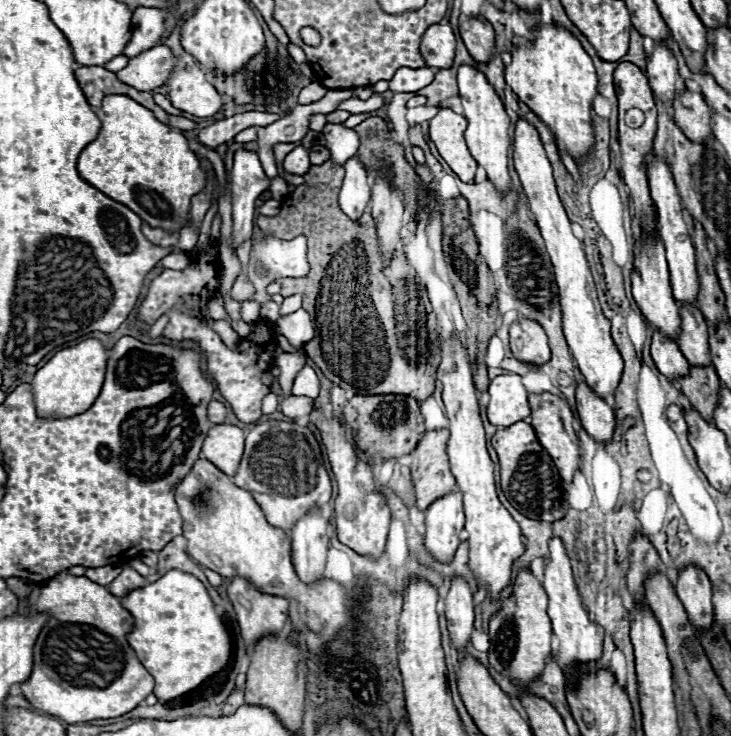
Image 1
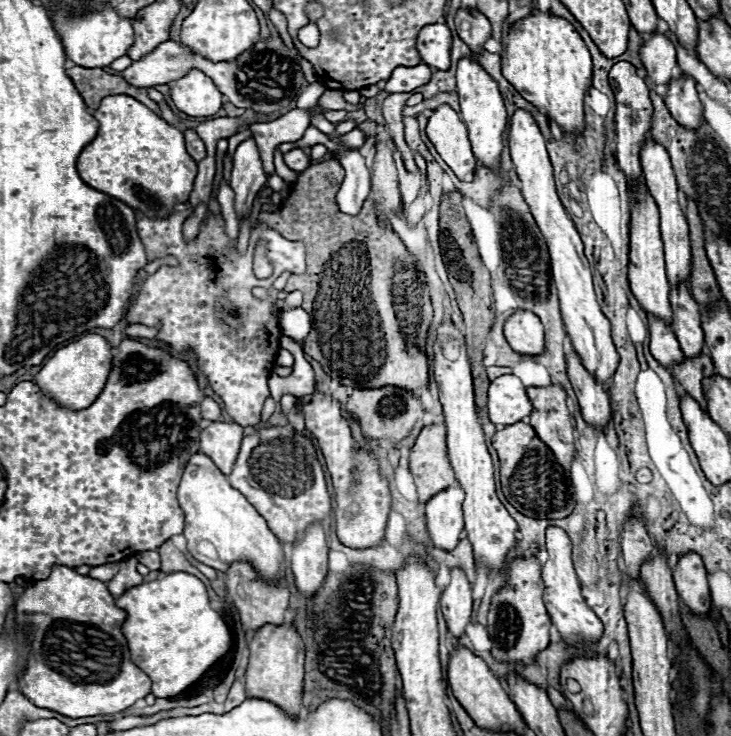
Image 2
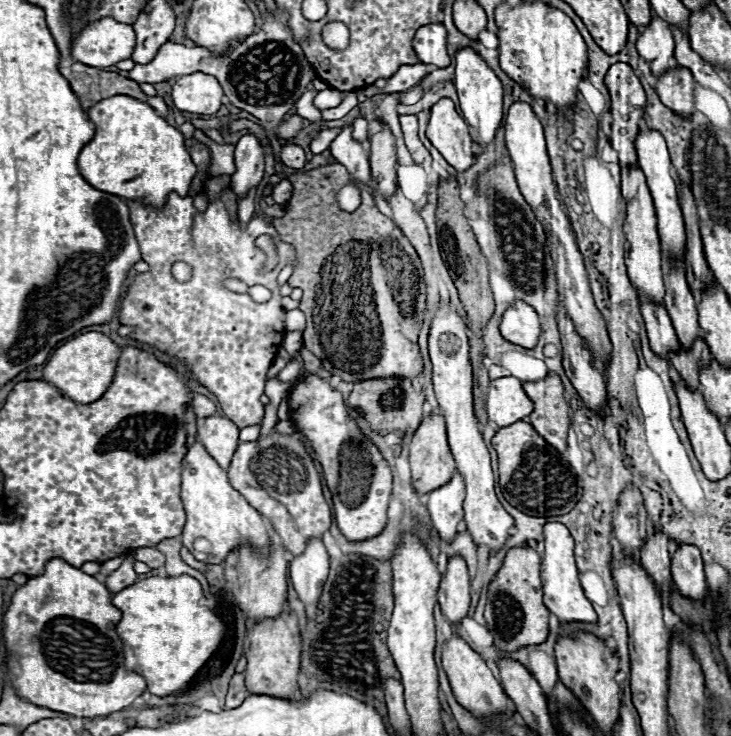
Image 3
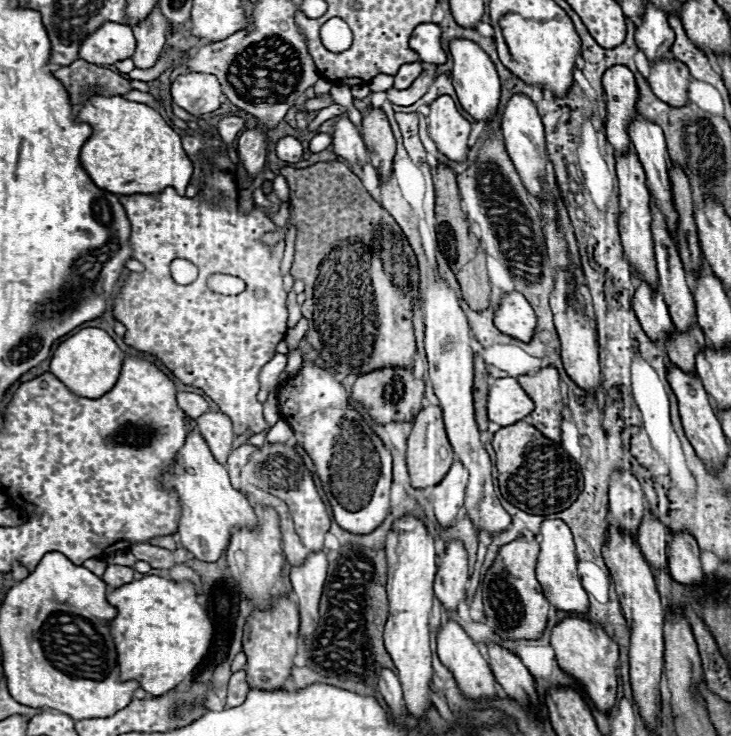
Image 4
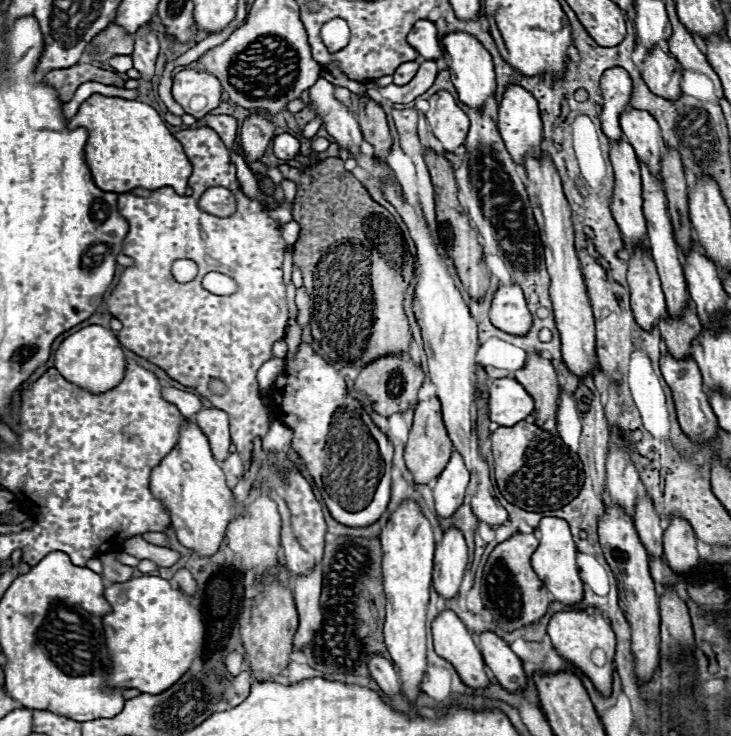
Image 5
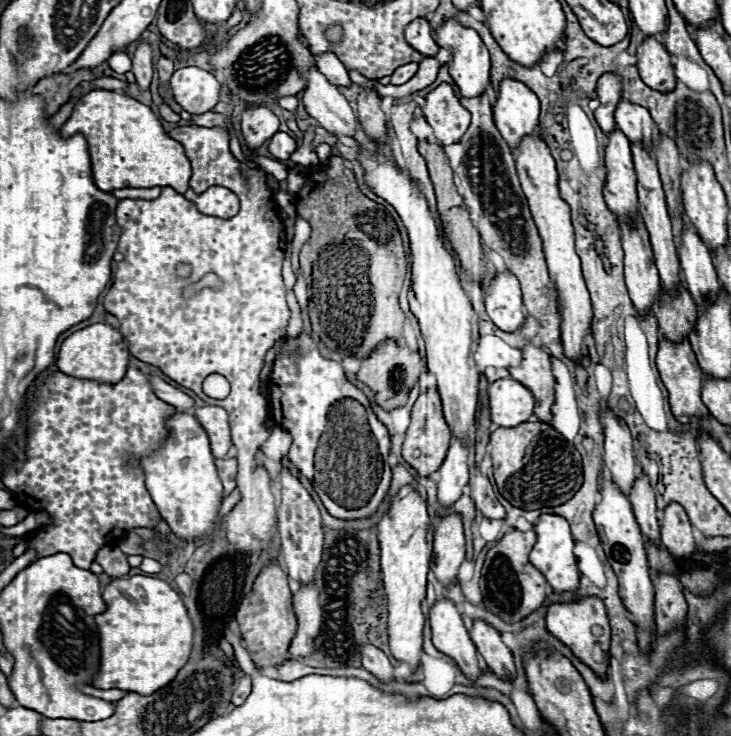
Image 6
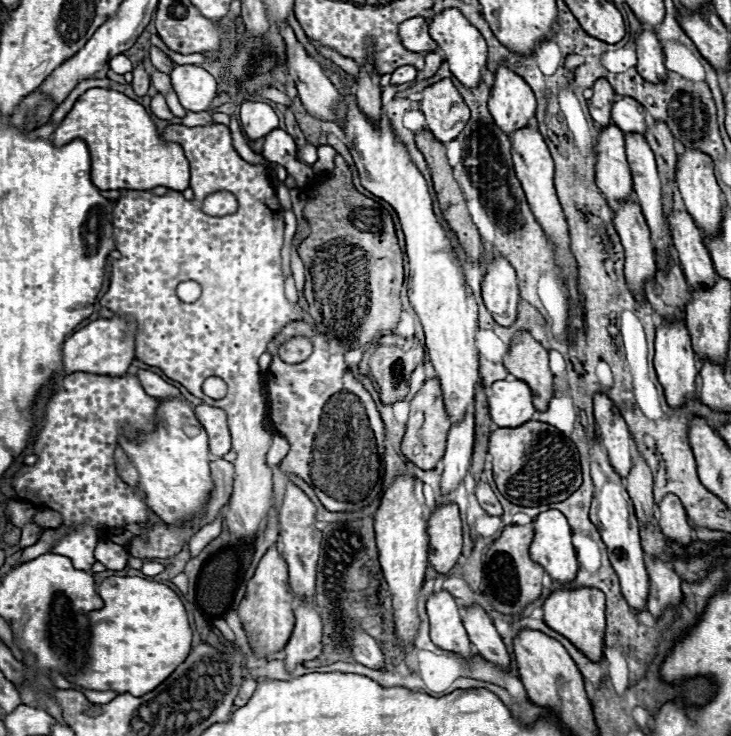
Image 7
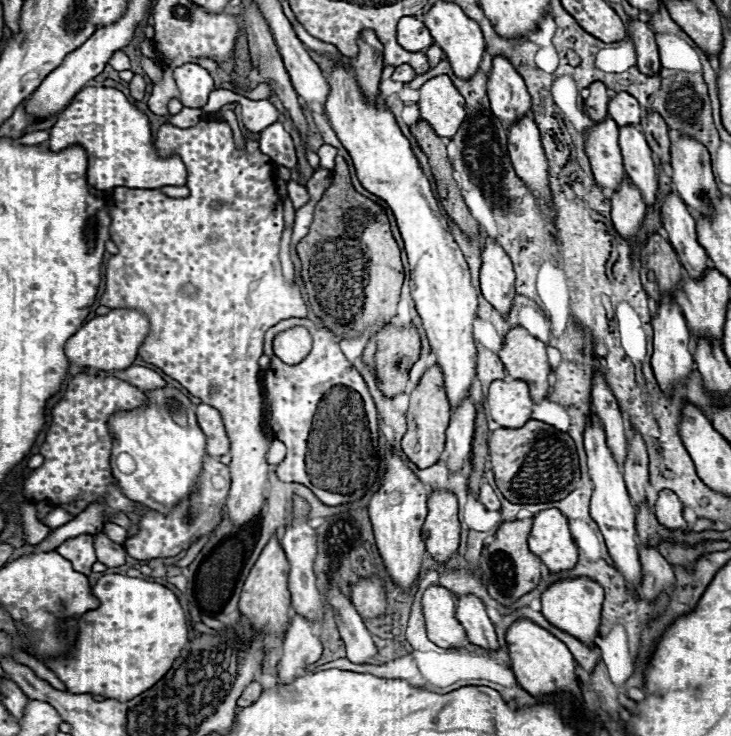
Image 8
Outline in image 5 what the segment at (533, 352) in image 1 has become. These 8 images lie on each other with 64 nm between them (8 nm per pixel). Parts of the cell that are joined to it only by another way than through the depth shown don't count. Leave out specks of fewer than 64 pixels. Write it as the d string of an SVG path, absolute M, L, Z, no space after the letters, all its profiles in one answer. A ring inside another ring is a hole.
M518 284L500 286L490 308L490 318L496 328L506 334L526 336L532 328L532 314L526 306Z

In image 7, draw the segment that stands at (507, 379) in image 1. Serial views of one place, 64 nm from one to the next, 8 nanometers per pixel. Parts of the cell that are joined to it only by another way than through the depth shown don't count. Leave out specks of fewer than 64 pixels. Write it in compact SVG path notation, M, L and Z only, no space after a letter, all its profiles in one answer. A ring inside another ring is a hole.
M498 380L488 390L492 422L500 428L516 428L532 418L532 392L522 380Z

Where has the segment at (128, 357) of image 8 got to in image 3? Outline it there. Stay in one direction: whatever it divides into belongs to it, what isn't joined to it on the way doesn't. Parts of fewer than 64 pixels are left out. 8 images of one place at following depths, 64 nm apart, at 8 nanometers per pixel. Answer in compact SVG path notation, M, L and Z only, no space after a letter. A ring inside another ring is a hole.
M100 332L80 334L52 354L52 358L46 362L42 370L42 380L50 382L72 402L78 402L78 404L96 402L108 390L114 378L114 362L118 360L118 354L120 354L120 348L108 336Z

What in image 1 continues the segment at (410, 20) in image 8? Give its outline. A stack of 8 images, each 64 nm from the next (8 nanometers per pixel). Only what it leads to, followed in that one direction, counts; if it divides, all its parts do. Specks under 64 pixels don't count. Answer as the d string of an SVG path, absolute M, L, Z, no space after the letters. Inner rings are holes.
M448 24L430 26L420 44L426 66L430 68L450 68L456 54L456 36Z

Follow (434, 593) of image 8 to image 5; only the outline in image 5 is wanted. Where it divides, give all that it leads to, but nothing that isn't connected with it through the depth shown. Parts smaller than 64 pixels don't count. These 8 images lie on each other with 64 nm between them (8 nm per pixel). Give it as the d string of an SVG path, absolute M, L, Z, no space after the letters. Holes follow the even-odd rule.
M452 610L438 614L438 618L432 622L432 636L436 654L454 666L466 686L474 690L490 686L482 652L474 646L472 634Z

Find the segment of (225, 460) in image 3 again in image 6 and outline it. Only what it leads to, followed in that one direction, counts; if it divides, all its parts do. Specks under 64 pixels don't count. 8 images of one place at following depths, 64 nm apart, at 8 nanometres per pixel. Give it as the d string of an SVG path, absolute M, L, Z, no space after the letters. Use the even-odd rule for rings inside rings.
M202 406L194 410L194 416L202 424L202 428L208 432L214 458L226 458L232 446L226 410L222 410L220 406Z

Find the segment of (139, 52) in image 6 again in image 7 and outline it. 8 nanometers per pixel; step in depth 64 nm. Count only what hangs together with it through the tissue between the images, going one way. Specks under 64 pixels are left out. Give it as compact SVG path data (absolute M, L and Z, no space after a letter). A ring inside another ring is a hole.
M138 64L138 66L132 70L132 74L134 74L134 80L132 80L134 92L136 92L138 96L144 96L144 94L148 92L148 86L150 86L150 74L148 74L146 66L144 66L144 64Z

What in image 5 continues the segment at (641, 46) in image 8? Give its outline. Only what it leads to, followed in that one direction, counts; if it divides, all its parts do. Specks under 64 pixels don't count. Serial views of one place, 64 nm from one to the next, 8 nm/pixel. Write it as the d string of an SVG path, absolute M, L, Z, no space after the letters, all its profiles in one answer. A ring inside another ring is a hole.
M658 46L646 54L642 78L660 98L678 100L682 94L682 66L676 58L662 52Z

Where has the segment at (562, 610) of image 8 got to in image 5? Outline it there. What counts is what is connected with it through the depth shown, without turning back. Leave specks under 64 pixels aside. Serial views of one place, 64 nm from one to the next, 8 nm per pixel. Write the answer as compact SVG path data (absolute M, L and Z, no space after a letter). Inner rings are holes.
M570 610L570 612L558 612L552 616L550 624L548 624L548 634L552 640L552 646L556 648L556 652L560 654L560 658L582 670L590 682L594 684L594 688L602 694L602 696L610 696L612 694L612 672L614 672L614 652L616 652L616 640L614 640L614 632L608 626L606 618L598 612L598 610ZM596 652L600 652L600 662L596 662Z

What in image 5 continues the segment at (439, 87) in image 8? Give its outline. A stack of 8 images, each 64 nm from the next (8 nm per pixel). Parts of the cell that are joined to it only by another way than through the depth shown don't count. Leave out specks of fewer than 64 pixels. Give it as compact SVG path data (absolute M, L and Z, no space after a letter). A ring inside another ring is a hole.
M438 92L428 102L430 110L426 112L426 120L432 134L442 142L446 152L456 152L466 140L470 128L468 116L458 108L450 92Z

